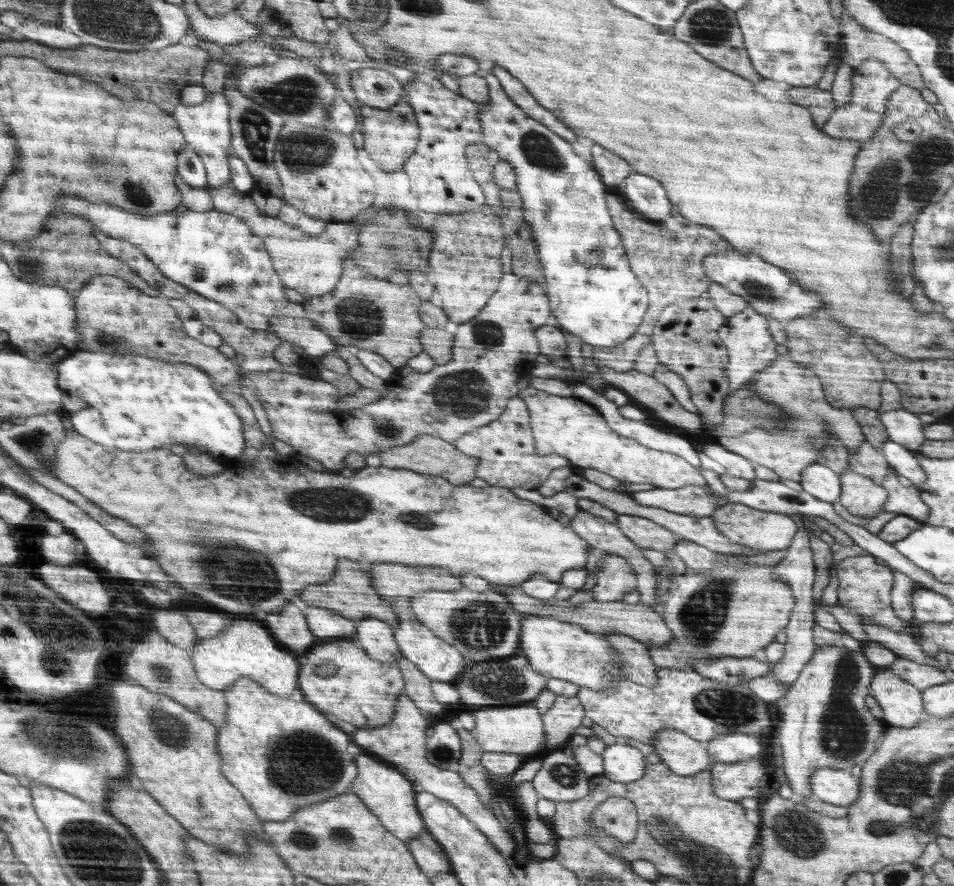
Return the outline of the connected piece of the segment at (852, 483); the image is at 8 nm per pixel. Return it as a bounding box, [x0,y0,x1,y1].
[839,467,888,522]

